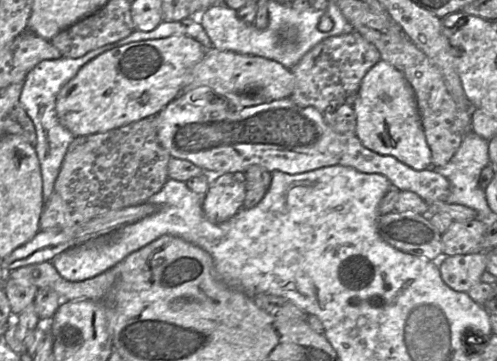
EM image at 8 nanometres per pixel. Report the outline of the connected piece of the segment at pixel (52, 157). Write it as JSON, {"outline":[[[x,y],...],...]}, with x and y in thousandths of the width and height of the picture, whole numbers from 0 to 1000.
{"outline":[[[193,136],[159,161],[125,155],[119,163],[89,166],[76,175],[52,211],[40,260],[40,285],[68,341],[74,391],[72,416],[87,504],[91,562],[105,540],[137,404],[151,377],[123,346],[113,313],[113,277],[123,244],[179,169],[195,158]]]}

